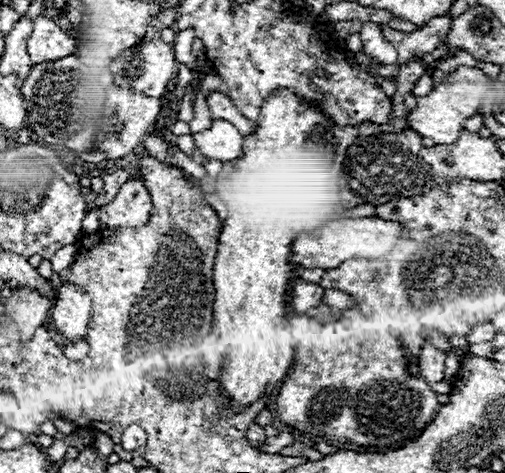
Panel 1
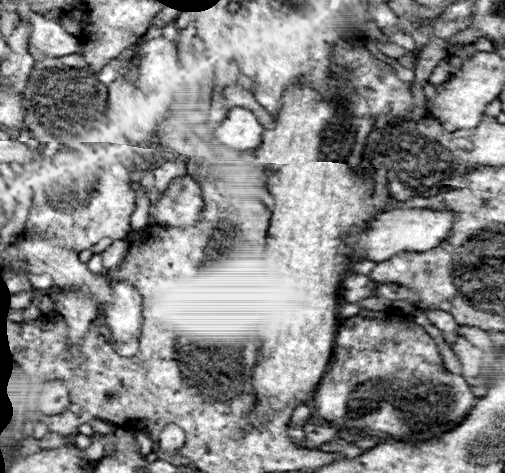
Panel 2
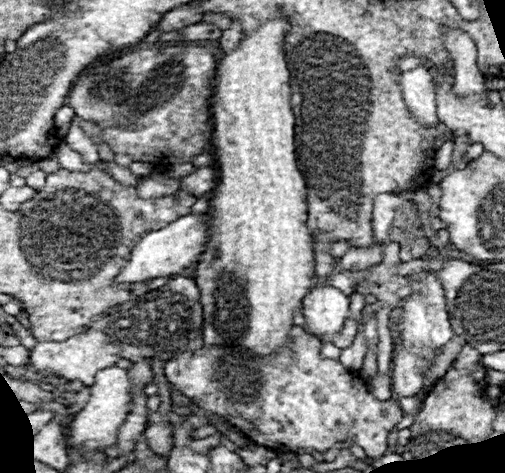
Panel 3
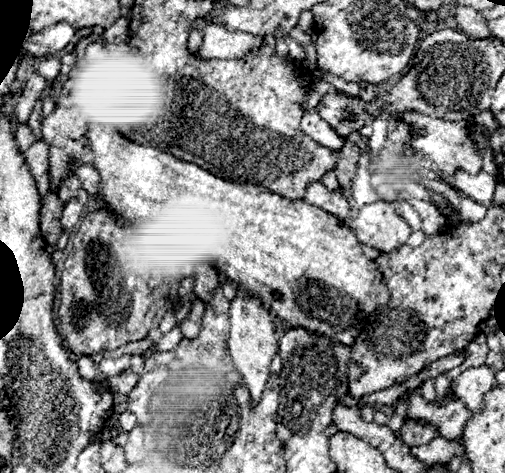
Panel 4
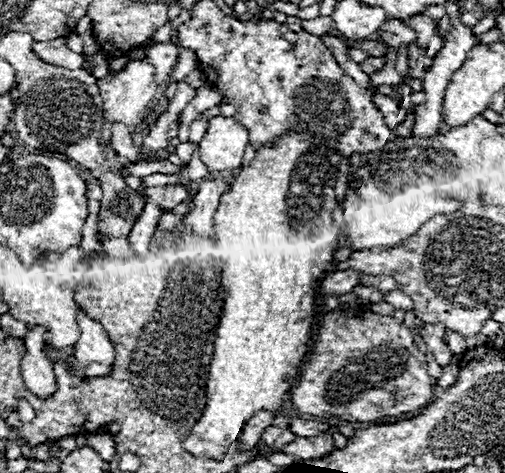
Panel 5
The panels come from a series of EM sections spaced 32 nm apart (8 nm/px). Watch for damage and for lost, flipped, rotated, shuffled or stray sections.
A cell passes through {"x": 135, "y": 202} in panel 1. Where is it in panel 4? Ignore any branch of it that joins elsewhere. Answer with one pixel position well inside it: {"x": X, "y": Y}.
{"x": 310, "y": 125}

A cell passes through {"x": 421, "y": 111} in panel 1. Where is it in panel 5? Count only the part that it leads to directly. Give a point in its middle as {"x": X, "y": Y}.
{"x": 489, "y": 69}

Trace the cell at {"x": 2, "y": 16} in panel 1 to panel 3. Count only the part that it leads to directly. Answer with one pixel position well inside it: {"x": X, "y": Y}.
{"x": 491, "y": 306}

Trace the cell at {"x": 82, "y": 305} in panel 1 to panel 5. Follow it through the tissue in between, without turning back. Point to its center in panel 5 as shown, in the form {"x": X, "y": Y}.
{"x": 93, "y": 347}

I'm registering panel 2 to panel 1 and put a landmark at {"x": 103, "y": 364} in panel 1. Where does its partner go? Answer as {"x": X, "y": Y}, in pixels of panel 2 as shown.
{"x": 152, "y": 355}

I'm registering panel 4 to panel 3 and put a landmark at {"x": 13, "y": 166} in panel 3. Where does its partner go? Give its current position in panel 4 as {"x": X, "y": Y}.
{"x": 106, "y": 435}

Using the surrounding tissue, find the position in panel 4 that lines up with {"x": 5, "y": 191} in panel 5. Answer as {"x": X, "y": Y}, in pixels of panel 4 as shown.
{"x": 387, "y": 6}

